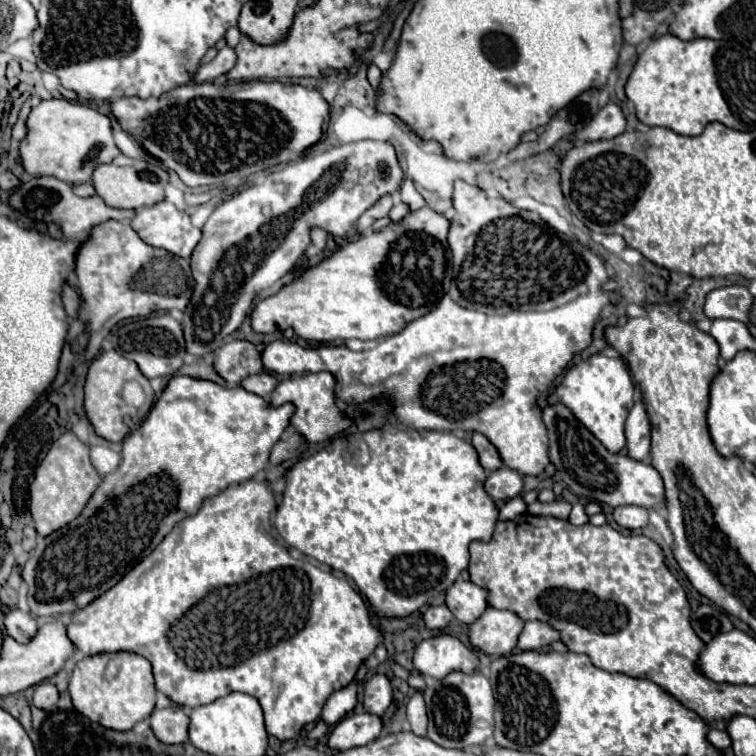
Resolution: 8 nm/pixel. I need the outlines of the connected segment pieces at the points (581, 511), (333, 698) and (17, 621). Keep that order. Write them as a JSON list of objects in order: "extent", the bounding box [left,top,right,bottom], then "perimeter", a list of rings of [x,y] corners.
[{"extent":[569,504,589,526],"perimeter":[[[573,504],[573,510],[571,510],[571,514],[569,514],[569,522],[571,522],[571,524],[577,524],[577,526],[589,522],[589,516],[587,516],[583,504]]]},{"extent":[321,682,357,726],"perimeter":[[[351,682],[349,686],[329,696],[329,700],[325,702],[325,710],[321,712],[321,720],[325,720],[327,726],[335,726],[355,708],[355,704],[357,704],[357,682]]]},{"extent":[5,610,37,642],"perimeter":[[[9,610],[5,614],[5,630],[17,642],[29,642],[37,632],[37,620],[29,612]]]}]

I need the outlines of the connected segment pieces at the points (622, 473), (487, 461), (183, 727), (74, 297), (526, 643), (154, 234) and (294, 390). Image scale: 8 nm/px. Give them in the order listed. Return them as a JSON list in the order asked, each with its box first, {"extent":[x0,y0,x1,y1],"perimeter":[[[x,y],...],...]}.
[{"extent":[543,404,665,508],"perimeter":[[[551,404],[543,408],[543,424],[547,426],[549,436],[549,460],[573,494],[611,508],[625,504],[653,508],[655,504],[665,502],[663,482],[653,466],[641,460],[631,460],[627,454],[607,452],[607,448],[603,448],[603,444],[573,416],[565,404]]]},{"extent":[471,432,503,472],"perimeter":[[[475,432],[473,438],[471,438],[477,454],[479,454],[479,462],[481,466],[487,470],[487,472],[493,472],[493,470],[499,470],[503,466],[503,460],[497,452],[497,448],[481,434],[481,432]]]},{"extent":[151,706,189,744],"perimeter":[[[181,706],[153,710],[151,730],[165,744],[181,744],[187,740],[189,716]]]},{"extent":[63,284,81,318],"perimeter":[[[69,284],[63,286],[63,306],[65,306],[69,318],[77,318],[77,316],[79,316],[81,298],[79,298],[79,294],[77,294]]]},{"extent":[517,620,559,652],"perimeter":[[[533,620],[533,622],[525,622],[523,632],[519,634],[517,640],[517,650],[525,652],[525,650],[545,650],[551,642],[559,640],[559,632],[553,630],[551,626]]]},{"extent":[131,202,203,258],"perimeter":[[[169,202],[141,208],[131,220],[131,228],[143,242],[181,258],[191,258],[203,236],[201,230],[191,224],[191,216]]]},{"extent":[269,372,351,444],"perimeter":[[[317,372],[317,374],[303,374],[303,376],[289,376],[289,378],[283,378],[277,388],[273,390],[271,394],[271,400],[269,400],[269,406],[277,408],[285,402],[291,402],[295,406],[295,414],[291,416],[291,428],[301,434],[303,440],[307,440],[309,444],[315,444],[315,442],[325,442],[329,438],[333,438],[335,434],[339,434],[341,430],[345,430],[351,420],[345,418],[337,406],[335,406],[335,394],[333,394],[333,388],[335,388],[335,380],[329,372]]]}]

